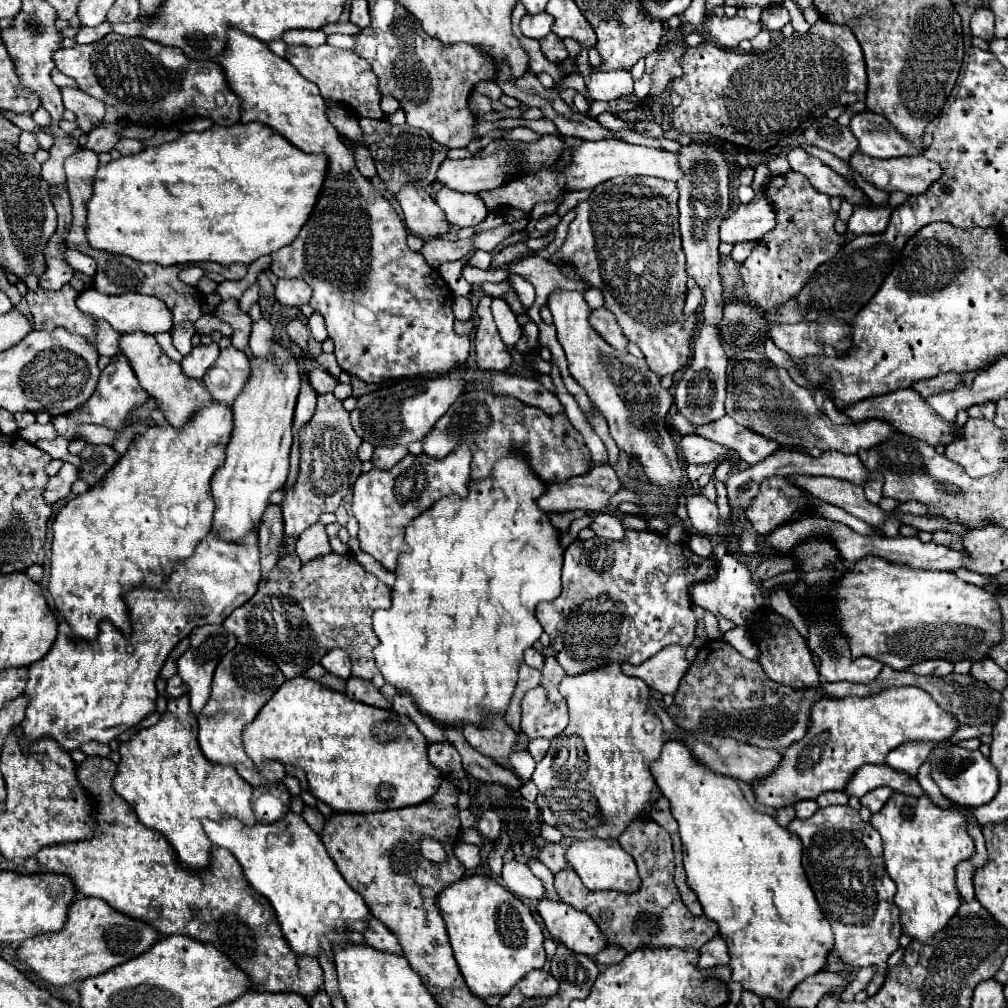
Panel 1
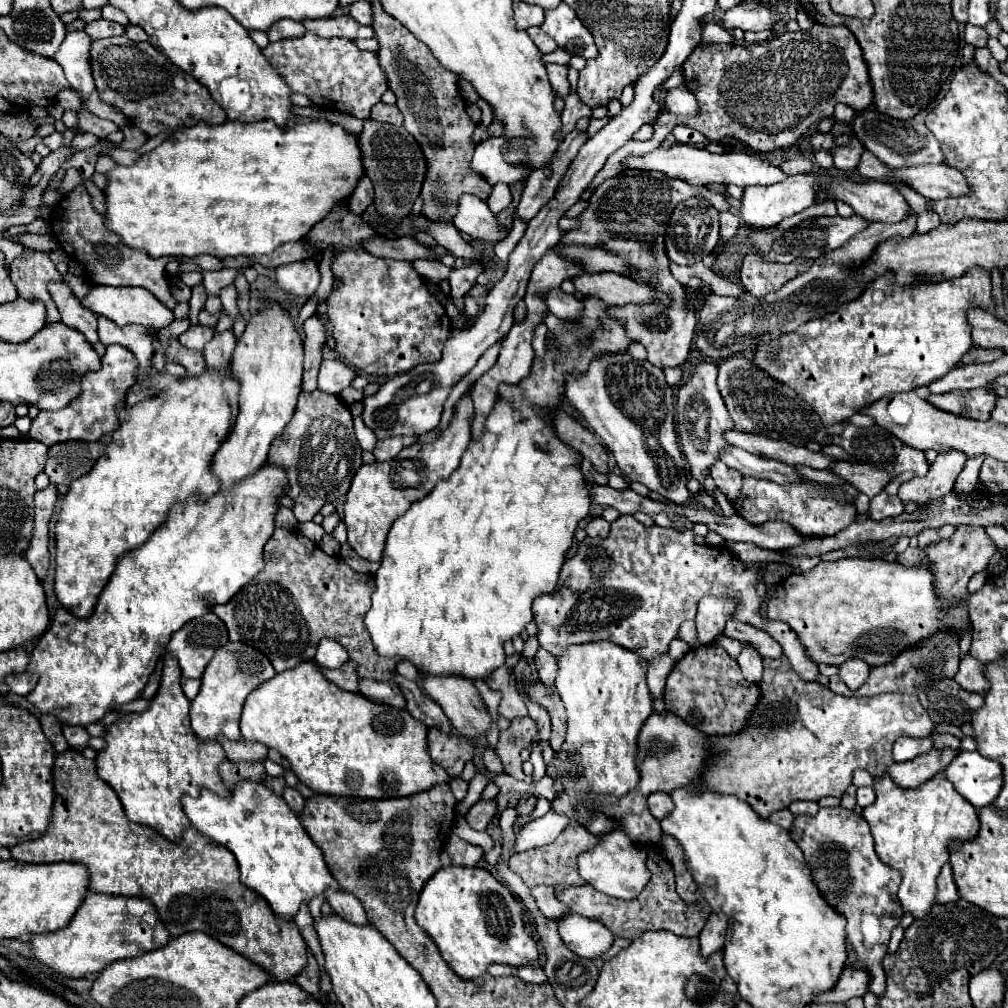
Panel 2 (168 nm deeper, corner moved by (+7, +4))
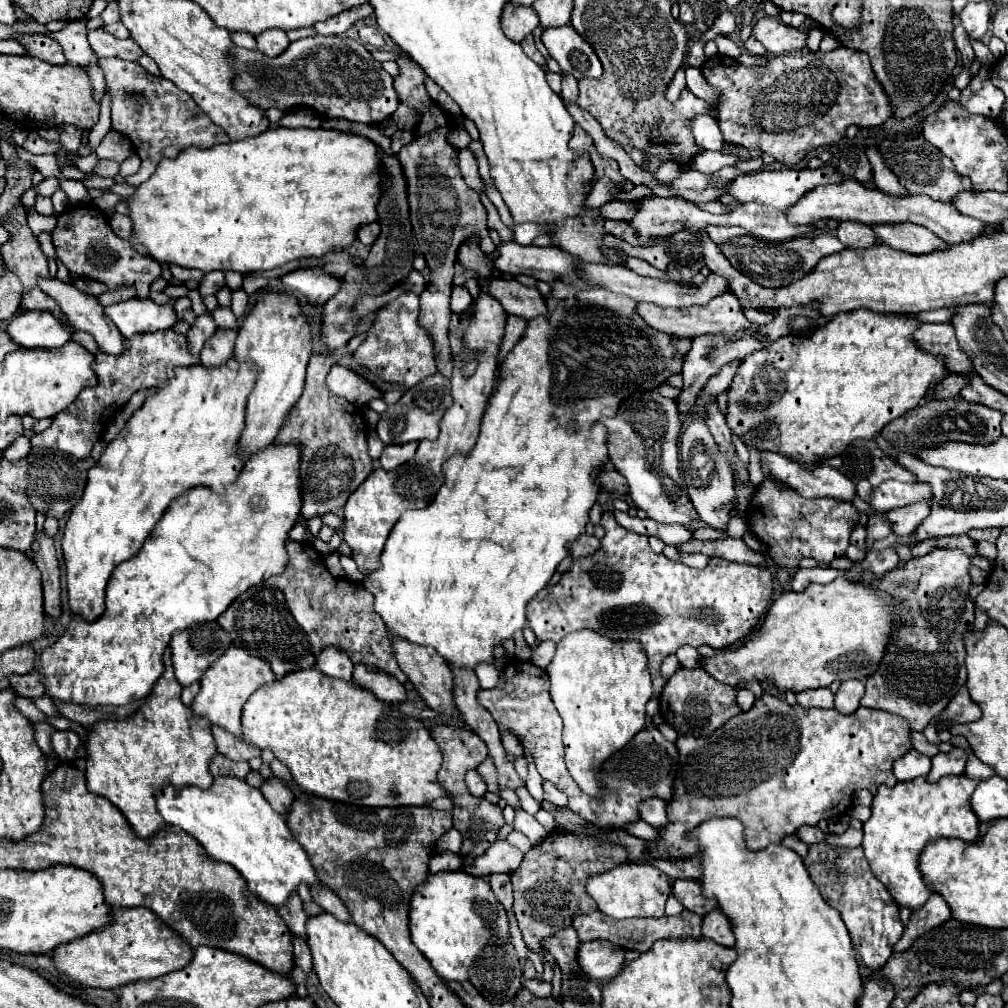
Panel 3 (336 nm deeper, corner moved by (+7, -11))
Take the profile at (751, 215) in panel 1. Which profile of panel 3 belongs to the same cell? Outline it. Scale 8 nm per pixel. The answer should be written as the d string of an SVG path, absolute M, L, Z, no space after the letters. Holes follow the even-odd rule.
M844 180L840 184L826 184L816 186L814 190L806 192L796 204L782 210L786 220L794 226L808 226L808 224L824 224L830 218L840 220L854 220L862 224L892 224L892 222L912 222L930 228L936 236L940 236L948 244L956 244L958 240L972 240L974 236L982 234L984 222L974 220L970 216L958 214L958 210L948 202L932 200L930 196L906 196L894 198L876 188L866 188L856 180Z

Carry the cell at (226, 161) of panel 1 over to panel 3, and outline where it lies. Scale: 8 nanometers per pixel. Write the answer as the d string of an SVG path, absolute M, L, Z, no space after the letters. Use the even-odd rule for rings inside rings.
M276 128L276 130L266 130L254 138L246 138L240 142L228 142L228 144L218 144L214 148L202 150L202 148L186 148L178 158L168 160L164 158L156 172L142 182L136 192L126 198L128 210L130 210L130 220L132 220L132 238L130 242L142 244L148 250L148 256L160 264L178 264L184 268L196 268L202 272L212 272L212 270L222 270L222 272L256 272L256 270L272 270L278 268L290 260L298 258L312 258L312 256L324 256L328 254L334 246L348 248L356 240L356 230L362 224L376 222L376 204L378 204L378 160L374 160L374 152L378 146L370 142L364 136L348 134L348 132L338 132L338 130L322 130L322 128Z

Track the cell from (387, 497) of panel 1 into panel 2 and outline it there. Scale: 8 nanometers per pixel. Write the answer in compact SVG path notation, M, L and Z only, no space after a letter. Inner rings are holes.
M464 397L454 405L454 413L450 423L440 431L434 441L416 441L414 445L400 451L398 457L386 463L362 465L352 479L348 489L348 499L344 503L344 523L348 527L348 545L368 561L380 561L386 535L390 525L408 511L408 507L426 497L436 481L450 477L460 465L460 457L470 443L470 417L474 417L474 407L470 405L470 397Z

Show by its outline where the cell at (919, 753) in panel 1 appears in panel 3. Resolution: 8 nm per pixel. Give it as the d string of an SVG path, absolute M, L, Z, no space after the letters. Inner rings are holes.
M910 750L910 754L906 754L894 762L894 776L900 782L914 780L918 776L926 776L928 772L930 772L930 758L916 750Z

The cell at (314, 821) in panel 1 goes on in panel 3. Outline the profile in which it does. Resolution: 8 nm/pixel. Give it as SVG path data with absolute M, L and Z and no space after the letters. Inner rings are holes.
M272 778L272 780L266 780L262 786L260 786L260 792L264 794L264 798L270 802L270 806L280 812L282 816L288 814L290 810L290 804L294 802L294 794L292 790L278 778Z

